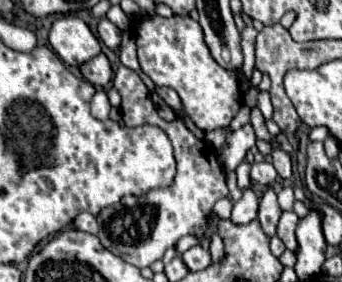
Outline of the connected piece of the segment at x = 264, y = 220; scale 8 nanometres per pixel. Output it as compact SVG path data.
M267 191L263 197L261 197L261 203L259 203L259 215L257 215L263 231L267 237L273 237L277 233L277 221L281 219L281 209L279 209L279 203L277 203L277 195L275 191Z

